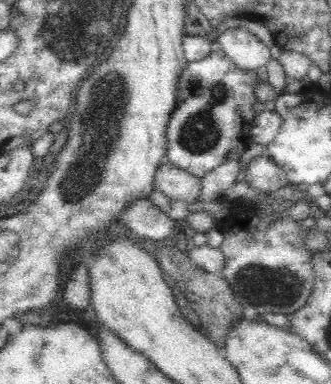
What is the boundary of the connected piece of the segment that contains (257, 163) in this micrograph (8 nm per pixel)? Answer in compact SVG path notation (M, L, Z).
M266 154L252 159L245 173L249 186L262 192L274 192L289 185L285 171Z

